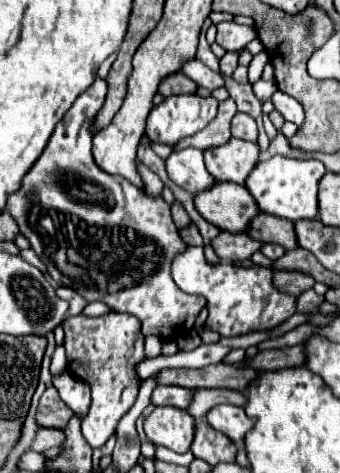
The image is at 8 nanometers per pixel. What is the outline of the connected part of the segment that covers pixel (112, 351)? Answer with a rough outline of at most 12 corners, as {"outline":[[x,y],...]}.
{"outline":[[129,313],[63,323],[69,371],[91,387],[95,449],[139,393],[141,323]]}

